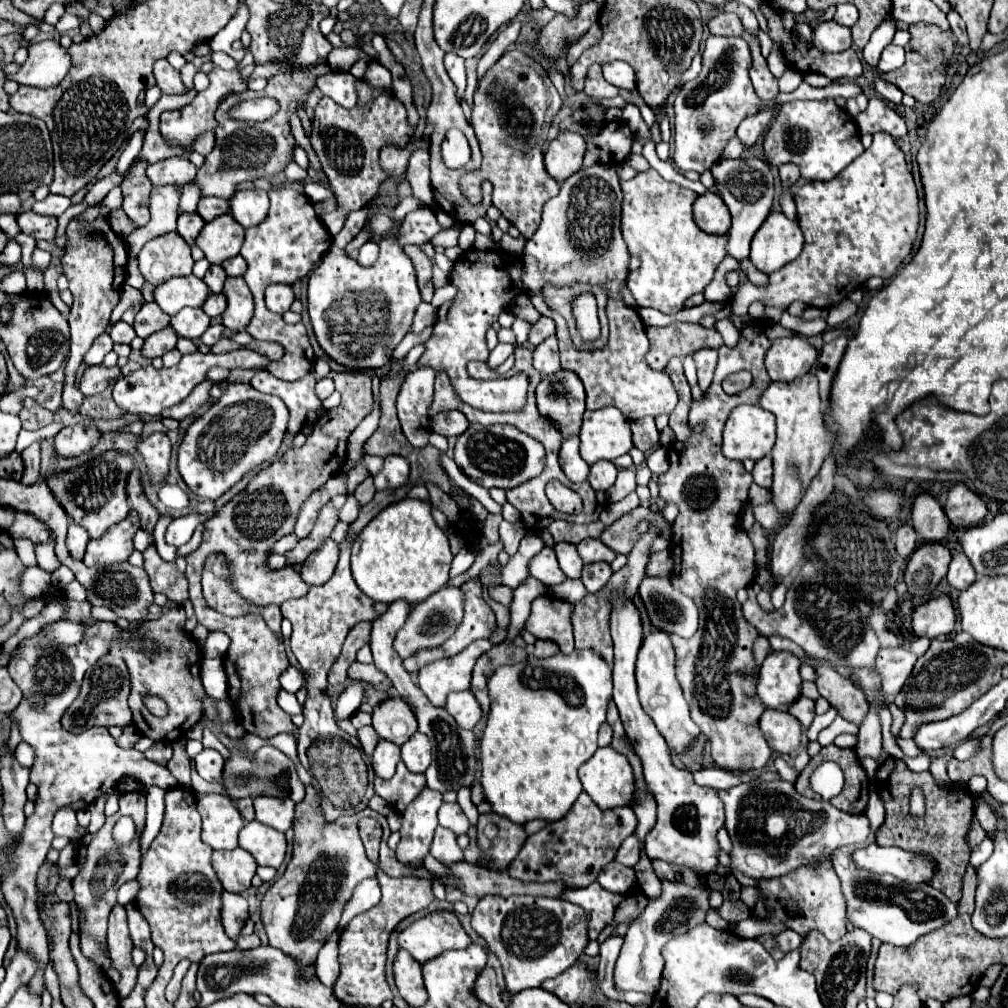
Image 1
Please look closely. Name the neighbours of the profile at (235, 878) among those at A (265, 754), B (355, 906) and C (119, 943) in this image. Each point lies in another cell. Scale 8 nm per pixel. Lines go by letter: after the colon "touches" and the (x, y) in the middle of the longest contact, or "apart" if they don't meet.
A: apart
B: apart
C: apart

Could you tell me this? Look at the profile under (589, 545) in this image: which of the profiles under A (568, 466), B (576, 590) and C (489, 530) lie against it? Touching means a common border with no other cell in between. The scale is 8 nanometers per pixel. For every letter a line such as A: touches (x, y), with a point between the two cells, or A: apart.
A: apart
B: apart
C: apart

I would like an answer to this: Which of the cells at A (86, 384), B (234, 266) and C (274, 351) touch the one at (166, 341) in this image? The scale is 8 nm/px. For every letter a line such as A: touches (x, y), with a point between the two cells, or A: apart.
A: apart
B: apart
C: apart

